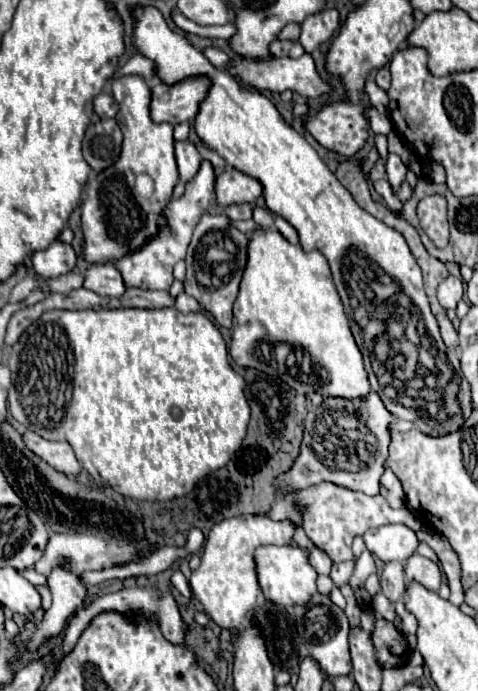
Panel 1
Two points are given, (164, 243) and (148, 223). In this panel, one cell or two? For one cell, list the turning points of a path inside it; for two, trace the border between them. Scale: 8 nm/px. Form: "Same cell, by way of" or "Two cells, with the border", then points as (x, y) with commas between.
Two cells, with the border (115, 263), (143, 249), (144, 245), (147, 245), (157, 237), (159, 230), (168, 227), (168, 218), (164, 215), (164, 211), (175, 199)

